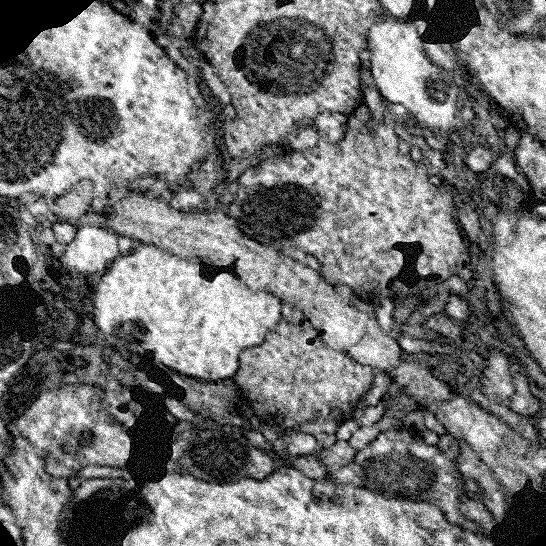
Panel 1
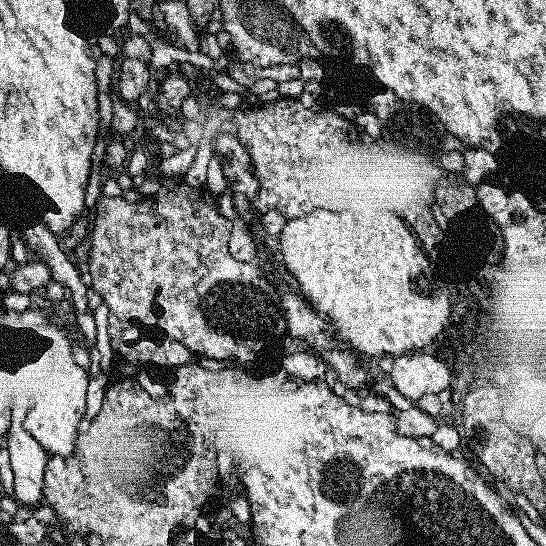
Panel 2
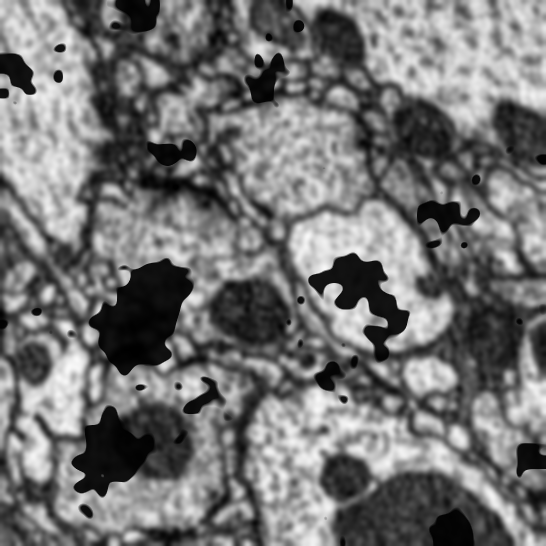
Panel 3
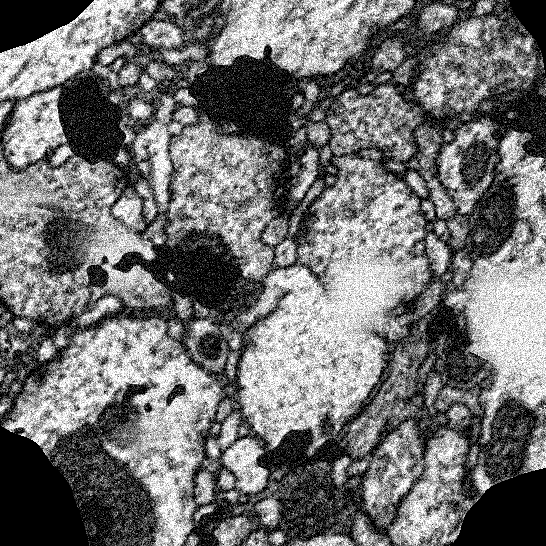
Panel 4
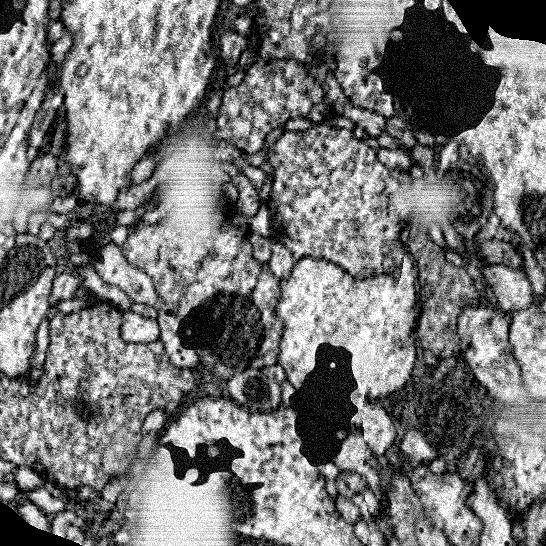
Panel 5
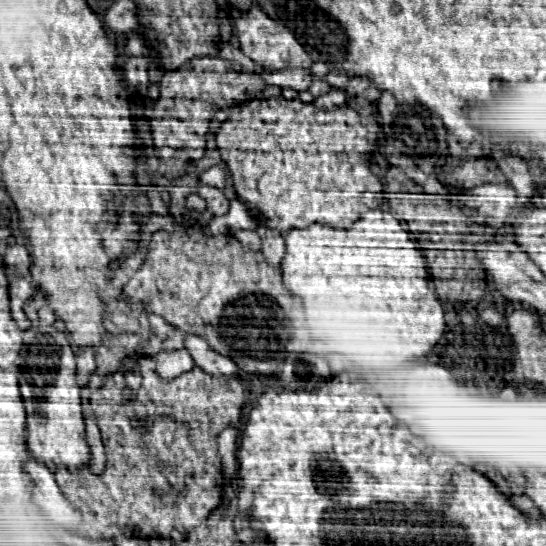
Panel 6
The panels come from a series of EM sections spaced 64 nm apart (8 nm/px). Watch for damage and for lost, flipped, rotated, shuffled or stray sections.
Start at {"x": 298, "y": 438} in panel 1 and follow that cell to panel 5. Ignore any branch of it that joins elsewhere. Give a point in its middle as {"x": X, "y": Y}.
{"x": 398, "y": 159}

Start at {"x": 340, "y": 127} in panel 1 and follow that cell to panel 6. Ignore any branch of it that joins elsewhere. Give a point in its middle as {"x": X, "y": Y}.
{"x": 170, "y": 364}

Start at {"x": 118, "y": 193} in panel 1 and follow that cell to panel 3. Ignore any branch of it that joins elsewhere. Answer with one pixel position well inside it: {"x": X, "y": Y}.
{"x": 392, "y": 403}

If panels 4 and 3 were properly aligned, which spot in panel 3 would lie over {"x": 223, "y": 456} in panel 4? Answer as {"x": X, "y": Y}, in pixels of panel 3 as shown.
{"x": 414, "y": 393}

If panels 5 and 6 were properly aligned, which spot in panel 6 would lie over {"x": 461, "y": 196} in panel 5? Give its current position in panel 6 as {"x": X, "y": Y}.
{"x": 414, "y": 139}

